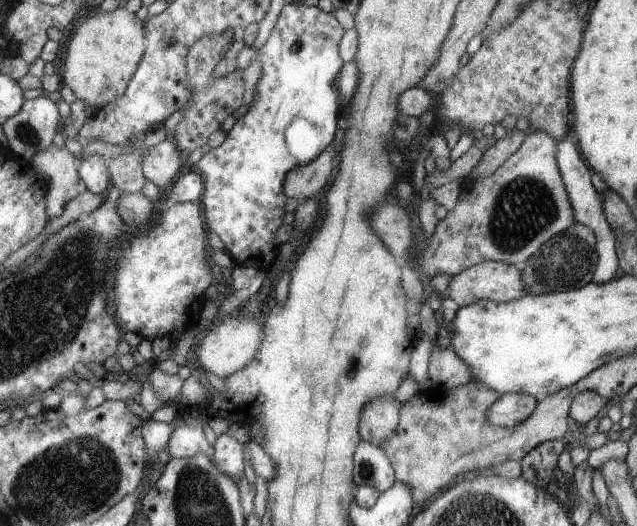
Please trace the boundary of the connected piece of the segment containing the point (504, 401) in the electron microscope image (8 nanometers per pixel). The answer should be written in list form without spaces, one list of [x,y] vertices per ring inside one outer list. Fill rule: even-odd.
[[[520,393],[500,394],[500,398],[488,407],[487,417],[495,426],[514,428],[532,420],[537,406],[538,401],[534,396]]]

